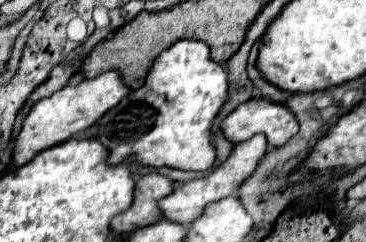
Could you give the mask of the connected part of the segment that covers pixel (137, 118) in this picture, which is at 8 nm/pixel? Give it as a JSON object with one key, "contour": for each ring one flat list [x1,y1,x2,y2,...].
{"contour":[[181,40,161,52,139,90,97,120,95,138,109,150,107,164,135,162,153,168,207,170,215,162,211,124,227,100,227,70,209,58,209,46]]}

